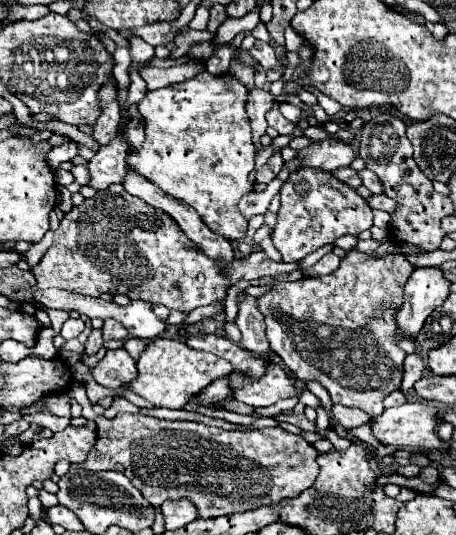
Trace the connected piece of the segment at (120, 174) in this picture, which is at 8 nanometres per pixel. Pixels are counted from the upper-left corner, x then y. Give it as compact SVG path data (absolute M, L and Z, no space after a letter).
M122 128L118 132L118 138L110 144L104 146L94 154L94 158L88 164L90 170L90 186L96 190L108 190L110 184L122 184L126 176L126 152L128 152L128 142L122 136Z

